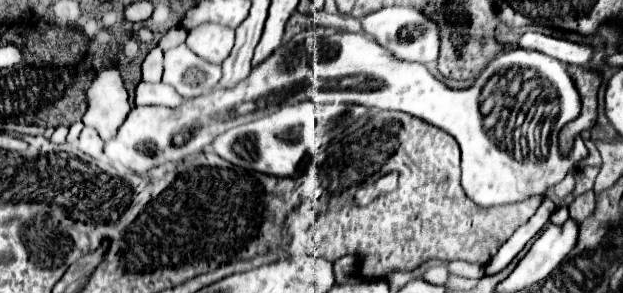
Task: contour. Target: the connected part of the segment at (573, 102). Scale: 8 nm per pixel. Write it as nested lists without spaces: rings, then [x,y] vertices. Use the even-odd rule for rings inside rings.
[[[300,32],[288,44],[282,44],[264,64],[252,68],[252,74],[230,90],[214,90],[208,96],[198,96],[196,100],[188,100],[180,110],[136,106],[120,126],[116,138],[106,144],[106,154],[138,170],[140,148],[148,142],[170,144],[176,134],[190,132],[188,150],[196,152],[238,124],[264,118],[264,114],[272,114],[280,106],[302,100],[354,102],[378,110],[398,110],[452,134],[462,150],[462,188],[478,206],[512,204],[540,194],[542,203],[530,218],[529,227],[514,232],[492,262],[484,266],[486,274],[504,270],[548,224],[554,210],[558,210],[548,198],[548,192],[564,180],[578,160],[588,156],[582,138],[576,138],[566,158],[558,152],[558,132],[580,114],[580,96],[564,64],[556,58],[516,48],[492,60],[470,88],[450,90],[426,66],[396,60],[364,32],[336,32],[322,40],[314,32]],[[526,116],[528,124],[520,124],[522,120],[526,122]]]

